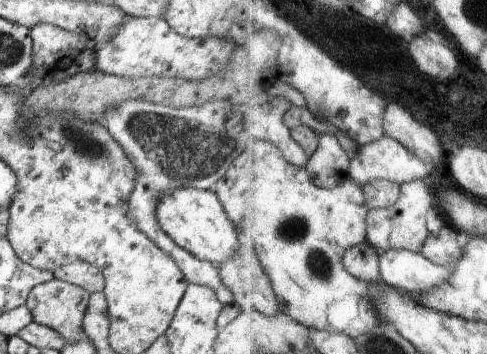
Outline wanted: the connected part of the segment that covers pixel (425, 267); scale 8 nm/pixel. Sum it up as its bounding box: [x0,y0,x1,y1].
[381,248,457,291]

